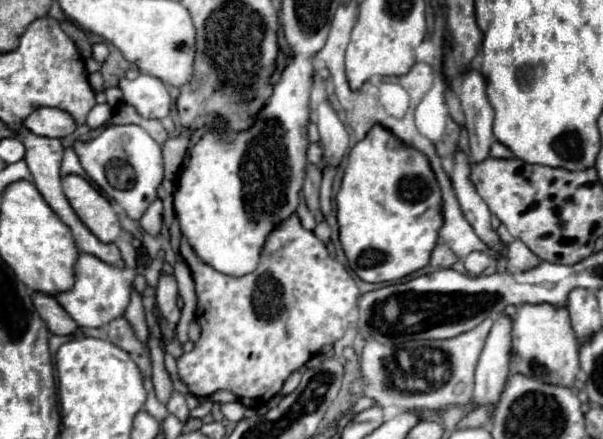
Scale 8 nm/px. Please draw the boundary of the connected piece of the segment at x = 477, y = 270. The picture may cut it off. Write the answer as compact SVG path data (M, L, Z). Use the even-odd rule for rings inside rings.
M474 251L468 257L464 257L464 265L466 265L466 271L470 275L484 273L484 269L490 267L490 263L492 263L492 257L486 255L486 253L482 253L482 251Z

